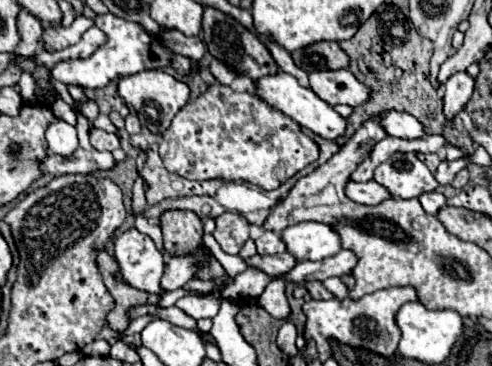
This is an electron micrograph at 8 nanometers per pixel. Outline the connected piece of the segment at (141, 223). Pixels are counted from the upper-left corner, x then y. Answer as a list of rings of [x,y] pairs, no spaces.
[[[140,214],[140,216],[136,216],[136,228],[142,232],[142,234],[146,234],[146,236],[150,236],[154,242],[156,242],[156,246],[162,250],[162,230],[160,230],[160,226],[158,224],[154,224],[154,222],[150,222],[144,214]]]

